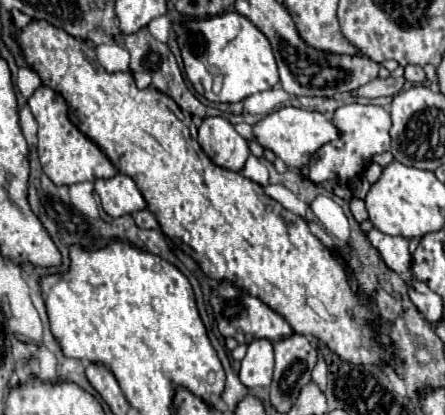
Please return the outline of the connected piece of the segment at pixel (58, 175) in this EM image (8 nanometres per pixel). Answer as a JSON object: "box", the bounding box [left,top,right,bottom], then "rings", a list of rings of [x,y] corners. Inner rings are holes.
{"box":[28,86,116,186],"rings":[[[40,86],[28,100],[28,106],[38,122],[38,160],[42,170],[56,186],[72,186],[76,182],[94,182],[98,178],[112,178],[116,168],[102,154],[102,150],[88,140],[68,118],[68,106],[60,94],[48,86]]]}

